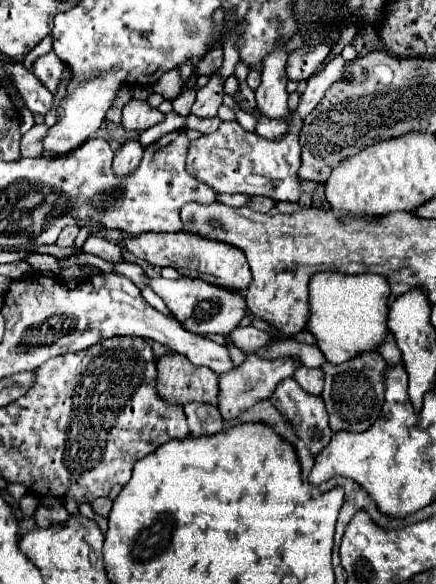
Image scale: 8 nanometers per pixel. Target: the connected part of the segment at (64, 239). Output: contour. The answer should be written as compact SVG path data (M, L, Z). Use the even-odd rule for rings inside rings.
M65 227L65 229L61 231L59 239L57 239L57 245L61 245L61 247L71 247L73 241L75 241L75 237L77 237L77 233L79 233L79 227Z

